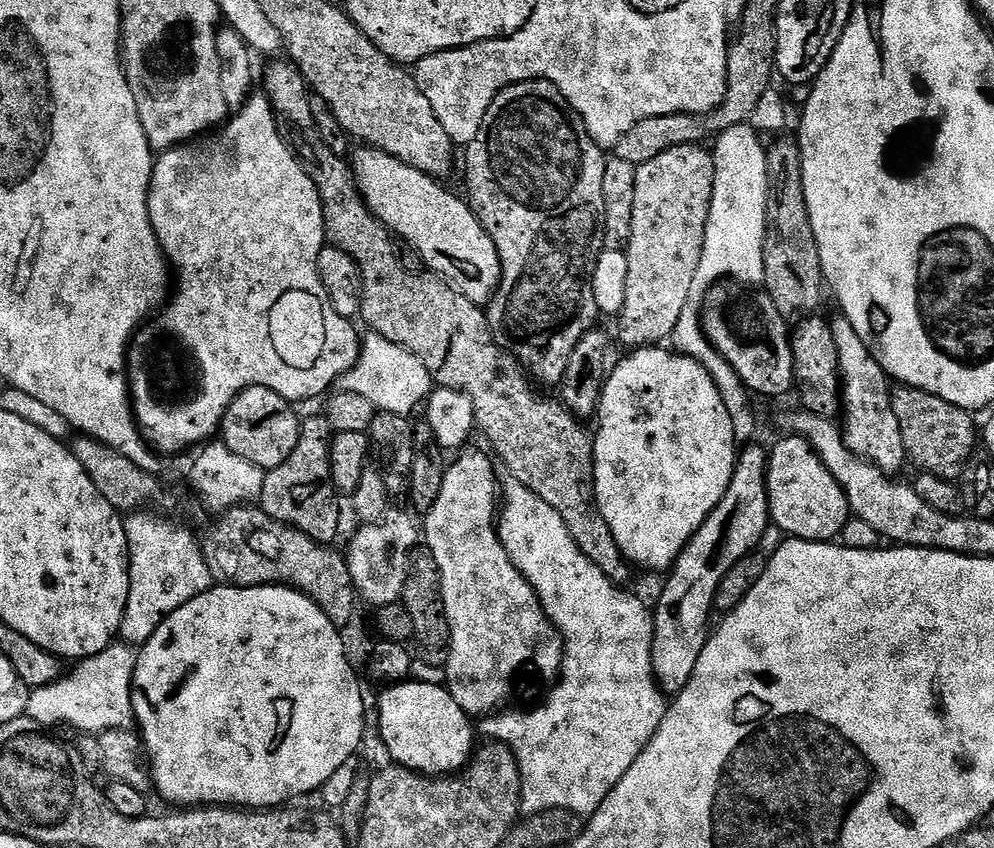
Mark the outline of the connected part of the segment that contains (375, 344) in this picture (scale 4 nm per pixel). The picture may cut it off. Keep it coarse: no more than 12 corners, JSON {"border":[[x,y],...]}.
{"border":[[369,331],[338,388],[412,414],[434,391],[410,350]]}

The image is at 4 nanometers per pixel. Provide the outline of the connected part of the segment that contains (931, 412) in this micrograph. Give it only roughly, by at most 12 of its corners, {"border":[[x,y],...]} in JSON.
{"border":[[917,388],[893,389],[905,459],[957,481],[975,417]]}

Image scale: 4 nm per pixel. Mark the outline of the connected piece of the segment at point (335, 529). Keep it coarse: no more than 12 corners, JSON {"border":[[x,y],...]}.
{"border":[[303,421],[294,454],[267,469],[258,507],[335,545],[334,431]]}

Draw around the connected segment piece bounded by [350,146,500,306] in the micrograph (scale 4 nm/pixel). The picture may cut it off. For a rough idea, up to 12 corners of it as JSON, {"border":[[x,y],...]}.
{"border":[[380,148],[350,156],[360,197],[429,273],[487,305],[490,234],[437,177]]}

